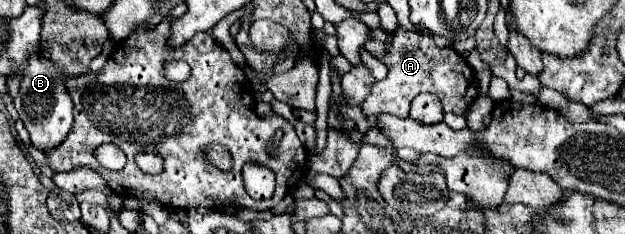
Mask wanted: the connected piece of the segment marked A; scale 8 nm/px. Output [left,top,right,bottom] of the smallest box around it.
[362,28,478,116]

